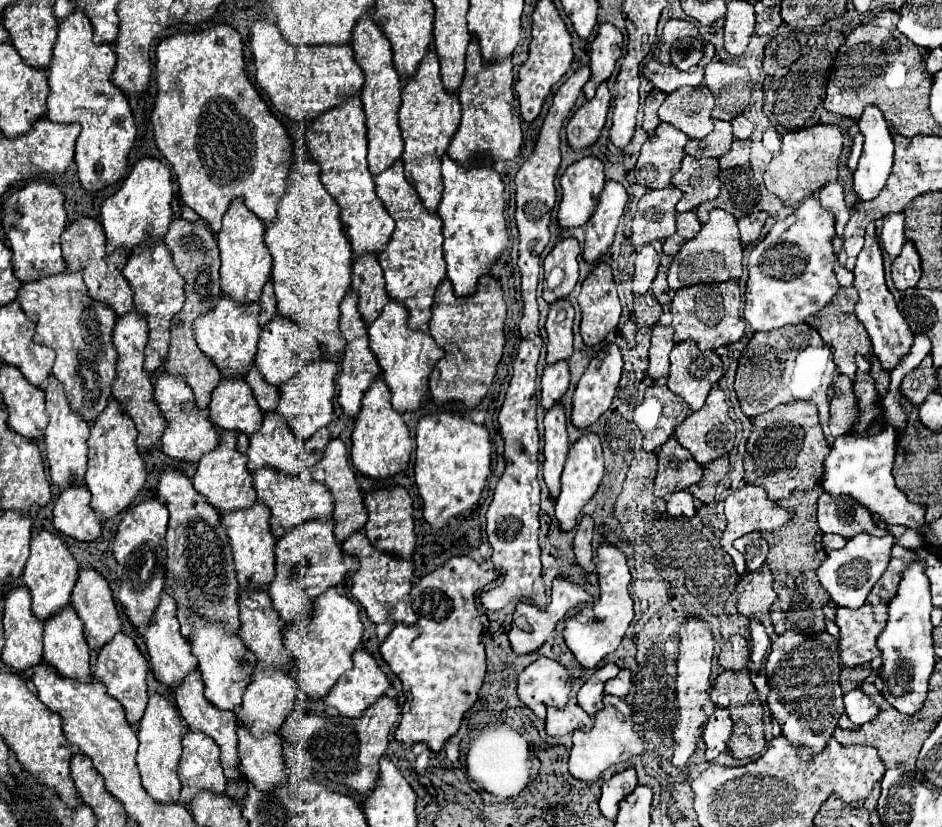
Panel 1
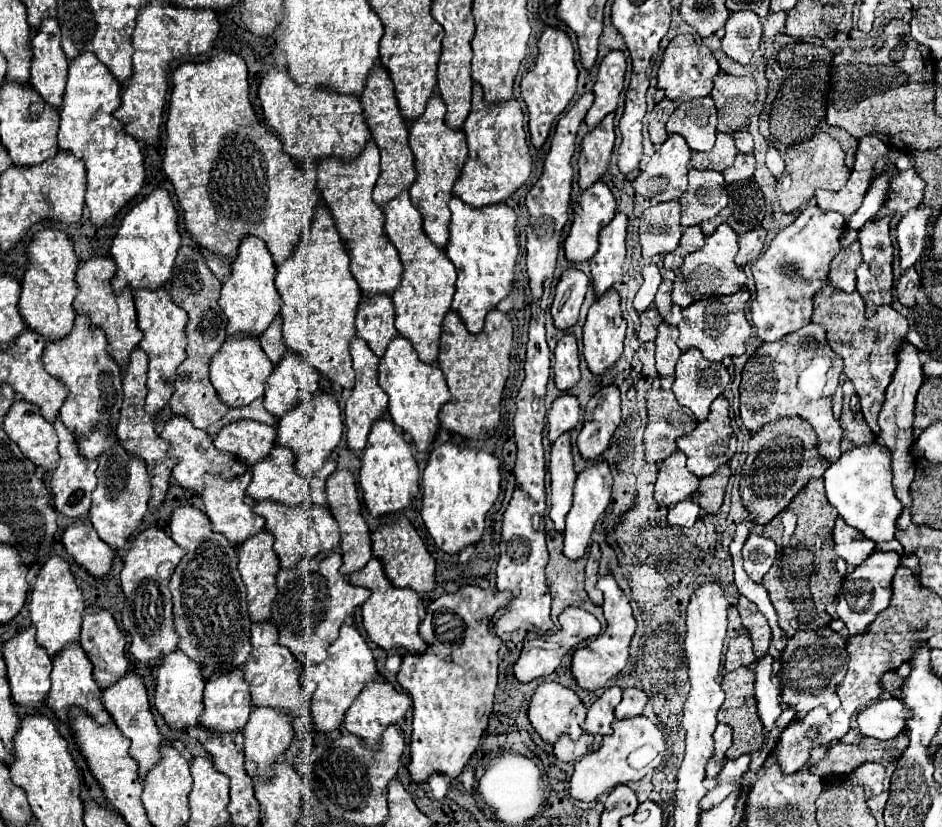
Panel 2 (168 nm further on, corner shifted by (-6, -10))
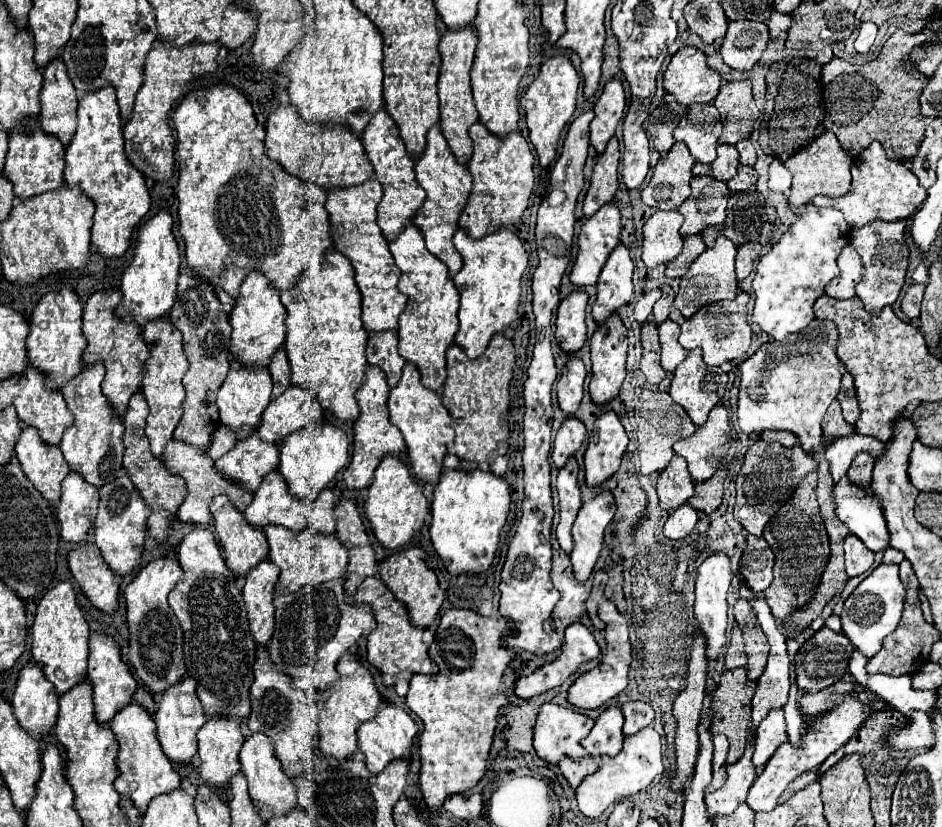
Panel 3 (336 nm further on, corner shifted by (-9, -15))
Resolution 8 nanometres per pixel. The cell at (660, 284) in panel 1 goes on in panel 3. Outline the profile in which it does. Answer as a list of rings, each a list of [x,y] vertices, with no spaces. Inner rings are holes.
[[[663,287],[663,295],[661,295],[661,299],[655,303],[655,307],[653,307],[653,317],[655,317],[655,323],[657,323],[657,325],[661,325],[661,323],[669,317],[673,299],[675,299],[673,289],[671,289],[671,287]]]

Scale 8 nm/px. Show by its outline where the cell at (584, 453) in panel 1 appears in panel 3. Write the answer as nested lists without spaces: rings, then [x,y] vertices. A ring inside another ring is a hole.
[[[609,491],[595,495],[591,501],[583,503],[575,523],[573,539],[575,549],[571,553],[573,573],[577,581],[587,581],[603,549],[603,531],[615,515],[615,501]]]

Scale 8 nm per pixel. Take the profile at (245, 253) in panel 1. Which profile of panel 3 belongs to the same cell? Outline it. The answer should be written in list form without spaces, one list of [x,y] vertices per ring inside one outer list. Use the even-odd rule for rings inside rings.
[[[251,271],[241,285],[237,305],[229,317],[233,327],[229,345],[231,357],[243,367],[269,367],[275,351],[285,343],[285,317],[287,309],[279,299],[279,291],[275,291],[259,271]]]

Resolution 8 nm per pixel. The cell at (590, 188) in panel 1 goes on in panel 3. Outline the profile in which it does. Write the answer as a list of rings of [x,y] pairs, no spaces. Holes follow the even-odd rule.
[[[613,203],[601,207],[597,215],[585,221],[579,233],[579,255],[569,275],[575,287],[597,285],[599,273],[607,263],[611,251],[619,245],[621,213]]]

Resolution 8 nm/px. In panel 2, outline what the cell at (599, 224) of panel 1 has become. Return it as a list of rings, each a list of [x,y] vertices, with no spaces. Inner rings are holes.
[[[616,212],[612,222],[600,232],[598,252],[590,258],[594,290],[598,296],[612,288],[612,284],[622,276],[622,264],[626,258],[626,226],[628,216],[624,212]]]

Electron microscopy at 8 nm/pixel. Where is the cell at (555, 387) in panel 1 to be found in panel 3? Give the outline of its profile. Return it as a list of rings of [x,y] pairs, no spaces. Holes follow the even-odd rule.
[[[569,417],[569,419],[561,425],[561,429],[559,429],[557,437],[555,437],[553,463],[555,463],[559,469],[565,467],[567,459],[571,459],[571,457],[581,449],[583,441],[585,441],[585,425],[583,425],[579,419]]]

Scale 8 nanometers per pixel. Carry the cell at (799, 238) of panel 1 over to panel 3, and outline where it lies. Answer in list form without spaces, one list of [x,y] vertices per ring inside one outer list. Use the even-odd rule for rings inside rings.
[[[807,205],[803,215],[791,223],[791,227],[783,233],[783,237],[771,247],[769,253],[765,253],[755,269],[753,277],[753,291],[755,291],[755,305],[753,305],[753,321],[771,337],[771,339],[783,339],[789,333],[797,333],[805,329],[813,319],[813,305],[815,301],[825,293],[825,285],[839,275],[837,267],[837,255],[841,249],[849,243],[851,227],[847,225],[841,211],[833,207],[813,207]]]

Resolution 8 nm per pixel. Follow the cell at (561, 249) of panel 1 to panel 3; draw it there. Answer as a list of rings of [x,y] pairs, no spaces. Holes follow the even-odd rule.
[[[577,289],[561,301],[557,311],[555,337],[559,341],[559,347],[569,355],[577,353],[587,339],[587,325],[585,325],[587,299],[589,299],[587,293]]]

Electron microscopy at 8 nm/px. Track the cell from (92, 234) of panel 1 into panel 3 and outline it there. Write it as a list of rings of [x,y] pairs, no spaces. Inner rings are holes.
[[[97,291],[89,297],[83,311],[83,335],[87,339],[87,349],[83,353],[83,363],[93,365],[103,361],[107,375],[101,383],[103,395],[107,395],[109,405],[115,415],[123,415],[127,411],[129,399],[141,391],[141,381],[145,373],[145,361],[149,359],[149,349],[143,343],[141,329],[133,323],[123,323],[115,317],[115,307],[121,303],[119,291]]]

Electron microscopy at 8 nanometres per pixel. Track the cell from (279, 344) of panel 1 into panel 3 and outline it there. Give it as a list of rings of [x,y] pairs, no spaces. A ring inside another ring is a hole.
[[[291,385],[279,399],[269,403],[257,433],[261,441],[277,445],[297,429],[321,421],[321,415],[323,407],[319,401],[315,401],[307,389]]]

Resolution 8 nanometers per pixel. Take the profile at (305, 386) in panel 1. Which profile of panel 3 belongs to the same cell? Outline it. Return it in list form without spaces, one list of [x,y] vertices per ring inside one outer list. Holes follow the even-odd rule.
[[[317,423],[313,427],[303,427],[303,431],[295,431],[295,435],[289,435],[279,449],[279,473],[289,485],[289,495],[301,499],[305,505],[311,505],[319,497],[319,493],[331,483],[337,471],[347,467],[349,463],[347,435],[329,423]]]

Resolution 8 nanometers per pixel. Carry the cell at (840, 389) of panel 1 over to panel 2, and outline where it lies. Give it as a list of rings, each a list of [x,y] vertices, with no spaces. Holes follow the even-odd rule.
[[[846,380],[842,390],[844,390],[844,408],[842,408],[842,416],[840,416],[840,426],[844,430],[844,438],[840,442],[840,448],[850,450],[850,448],[872,442],[876,436],[872,434],[870,426],[864,420],[864,414],[862,414],[862,408],[856,398],[852,382]]]

